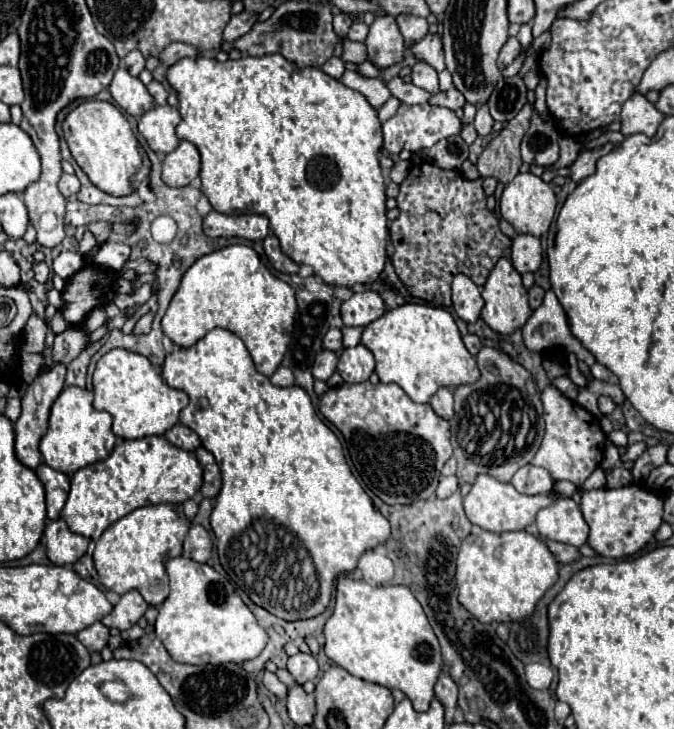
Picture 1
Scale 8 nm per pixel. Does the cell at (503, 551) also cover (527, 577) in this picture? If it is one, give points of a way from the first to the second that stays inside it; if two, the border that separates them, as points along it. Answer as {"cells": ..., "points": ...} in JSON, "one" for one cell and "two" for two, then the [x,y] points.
{"cells":"one","points":[[518,565]]}

